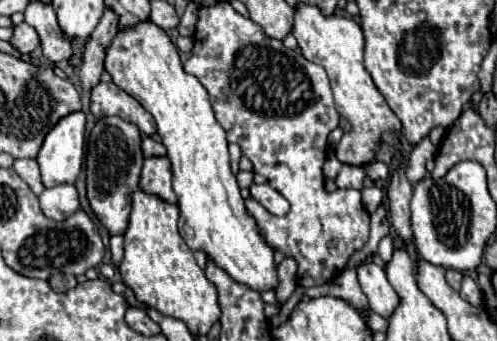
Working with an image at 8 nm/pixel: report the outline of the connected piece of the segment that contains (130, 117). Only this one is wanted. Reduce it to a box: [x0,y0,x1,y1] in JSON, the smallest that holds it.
[90,82,156,136]

